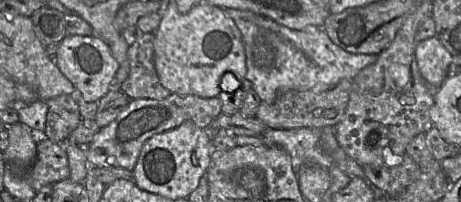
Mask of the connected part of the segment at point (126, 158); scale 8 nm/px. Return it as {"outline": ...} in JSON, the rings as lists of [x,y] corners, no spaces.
{"outline":[[[170,94],[163,100],[134,99],[109,125],[99,130],[92,142],[84,146],[86,158],[91,167],[115,167],[124,168],[133,172],[138,161],[144,143],[155,134],[169,131],[180,126],[185,121],[192,121],[199,128],[206,129],[222,113],[222,102],[220,97],[202,98],[195,95]]]}

